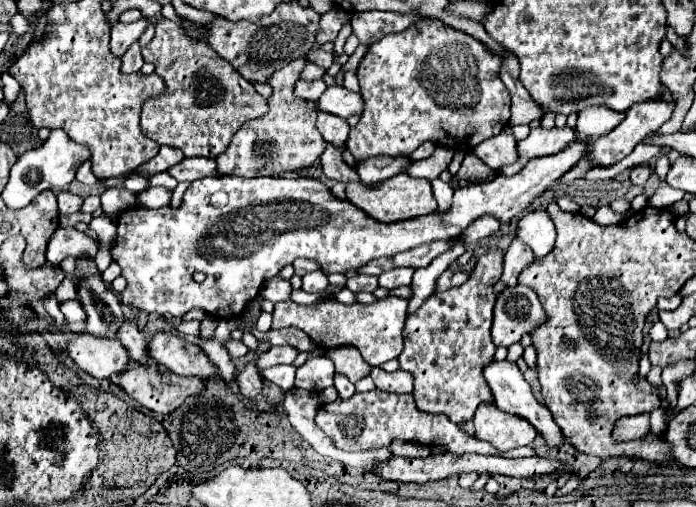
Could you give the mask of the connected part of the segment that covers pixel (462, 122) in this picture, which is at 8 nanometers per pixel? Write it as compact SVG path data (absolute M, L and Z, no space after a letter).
M436 18L420 20L418 24L406 28L406 32L384 36L382 40L370 44L368 54L358 66L356 74L366 108L360 122L350 128L346 148L358 160L382 154L412 154L424 140L470 152L482 140L502 132L510 120L510 92L500 80L502 62L502 56L494 56L494 52L490 52L480 40L462 30L450 28Z

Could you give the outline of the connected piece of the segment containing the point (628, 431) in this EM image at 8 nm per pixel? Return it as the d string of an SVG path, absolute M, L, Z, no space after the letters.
M640 414L640 416L624 416L616 422L614 426L614 434L612 438L619 441L628 441L642 438L646 436L646 432L650 432L650 416L648 414Z

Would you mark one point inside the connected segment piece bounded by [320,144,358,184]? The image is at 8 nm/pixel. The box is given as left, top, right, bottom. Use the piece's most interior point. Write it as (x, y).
(334, 166)

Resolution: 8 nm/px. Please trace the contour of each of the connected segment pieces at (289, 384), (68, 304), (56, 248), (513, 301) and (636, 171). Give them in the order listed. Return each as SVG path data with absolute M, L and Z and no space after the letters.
M292 364L290 366L270 366L270 368L262 370L262 376L264 376L264 380L274 382L288 392L294 388L294 372L296 372L296 368Z
M76 298L62 302L60 310L62 310L66 322L80 322L80 320L86 318L86 314L84 314L84 310L82 310L82 306L80 306L80 302Z
M58 228L54 236L50 238L46 260L54 266L58 266L66 256L88 256L94 258L98 252L98 240L92 236L78 232L76 228Z
M506 288L496 298L492 342L496 346L510 346L542 324L542 320L546 320L546 314L532 288Z
M634 166L630 180L632 180L632 184L644 186L646 180L648 180L648 174L650 174L650 168L648 168L648 166Z

